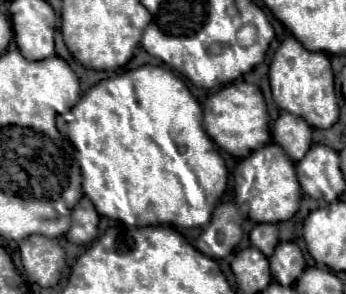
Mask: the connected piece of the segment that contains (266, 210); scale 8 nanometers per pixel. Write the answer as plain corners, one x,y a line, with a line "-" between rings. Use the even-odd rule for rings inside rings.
274,142
240,159
234,171
234,182
238,210
255,223
284,222
290,220
300,208
302,190
296,178
294,162

